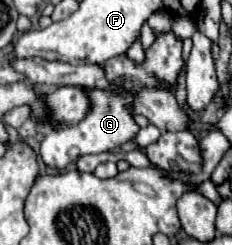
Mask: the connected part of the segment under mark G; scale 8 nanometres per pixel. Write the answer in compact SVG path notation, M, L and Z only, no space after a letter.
M86 90L88 98L90 98L90 112L88 116L74 124L74 126L66 126L60 130L50 130L50 134L46 134L46 138L42 140L40 146L40 156L44 160L44 164L48 168L56 168L56 170L66 170L70 168L70 164L74 164L82 154L100 154L100 152L108 152L116 146L122 146L124 142L132 140L136 136L136 132L140 130L132 118L132 114L128 112L126 104L132 102L132 98L122 98L118 94L112 92L104 92L104 90Z

